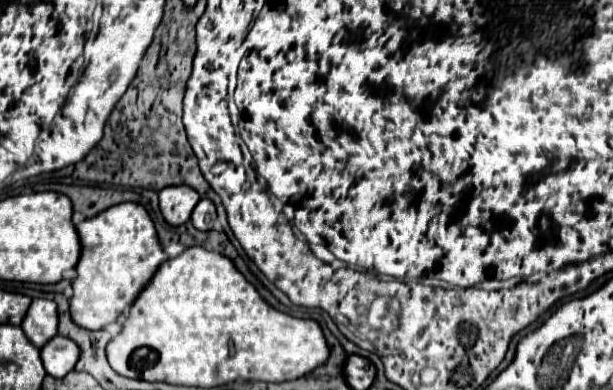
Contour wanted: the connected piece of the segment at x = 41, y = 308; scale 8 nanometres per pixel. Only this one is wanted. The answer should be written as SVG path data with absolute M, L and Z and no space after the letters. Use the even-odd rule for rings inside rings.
M34 299L20 327L26 337L42 349L48 339L58 335L58 305L50 299Z

